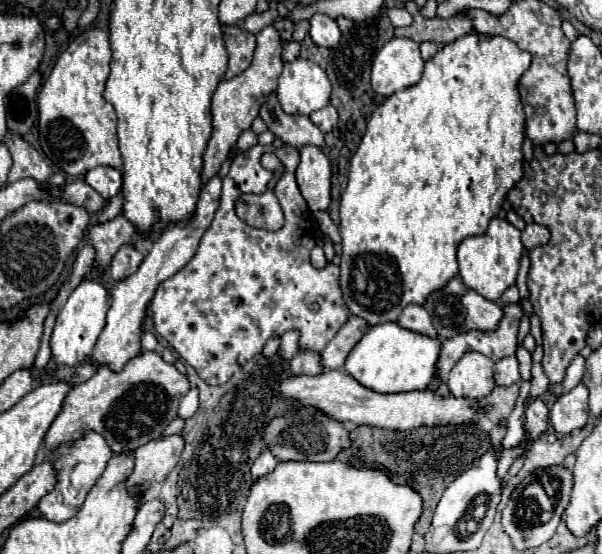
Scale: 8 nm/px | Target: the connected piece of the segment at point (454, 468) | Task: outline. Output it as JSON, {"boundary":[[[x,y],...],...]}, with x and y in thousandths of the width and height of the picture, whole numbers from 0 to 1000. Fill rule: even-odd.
{"boundary":[[[791,765],[764,769],[698,769],[684,776],[638,776],[618,769],[591,769],[581,780],[585,805],[561,819],[565,834],[575,834],[588,845],[611,841],[611,830],[625,845],[638,845],[641,856],[658,874],[684,877],[704,903],[704,924],[691,946],[694,964],[708,964],[714,953],[718,924],[741,884],[767,848],[774,848],[791,827],[804,819],[804,780]]]}

